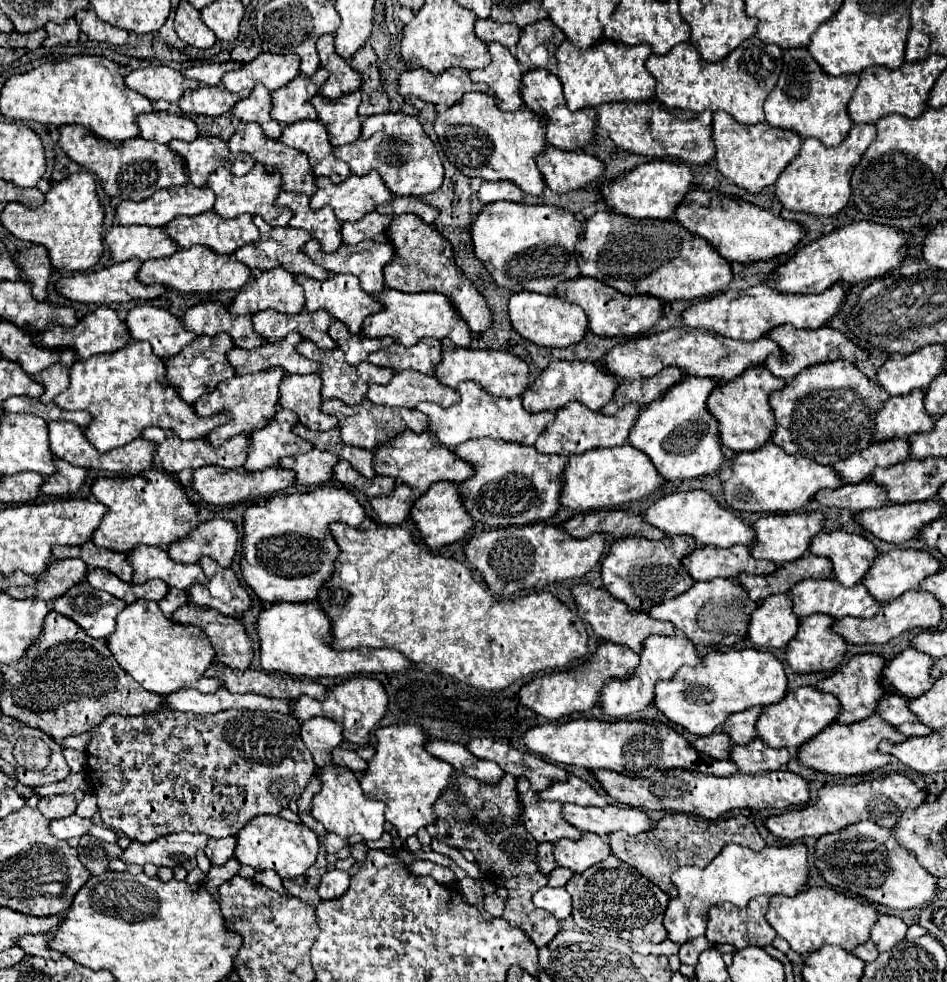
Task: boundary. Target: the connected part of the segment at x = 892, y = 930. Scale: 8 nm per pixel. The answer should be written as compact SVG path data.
M881 914L875 926L871 928L871 940L877 944L881 952L885 952L891 950L897 942L901 942L905 938L905 932L907 932L907 924L899 916Z

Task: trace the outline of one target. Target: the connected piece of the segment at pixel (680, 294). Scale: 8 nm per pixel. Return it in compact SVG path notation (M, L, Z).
M597 212L593 214L583 228L583 236L577 244L579 268L583 276L593 276L601 282L607 282L623 294L651 294L665 302L673 300L695 300L707 298L717 292L725 292L733 280L731 264L725 258L717 256L717 250L703 238L691 234L677 220L635 220L631 216L615 212Z

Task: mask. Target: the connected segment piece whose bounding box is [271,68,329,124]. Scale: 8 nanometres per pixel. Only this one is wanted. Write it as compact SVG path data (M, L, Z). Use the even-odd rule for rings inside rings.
M319 68L313 76L295 76L287 86L275 90L273 96L273 110L271 116L277 122L293 124L303 118L317 118L315 108L311 106L311 98L319 92L319 88L325 84L329 72L325 68Z

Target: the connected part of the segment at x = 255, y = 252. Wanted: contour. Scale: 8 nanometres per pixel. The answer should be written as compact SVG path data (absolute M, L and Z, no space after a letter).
M253 216L253 222L255 226L259 228L261 236L255 244L247 244L243 248L239 248L235 252L235 258L243 264L247 264L249 268L257 268L257 270L273 270L273 268L285 268L293 274L305 274L305 276L311 276L315 280L323 280L323 278L329 278L329 272L325 268L319 268L315 262L309 260L309 256L303 252L303 244L307 244L311 240L311 234L309 232L303 232L299 228L291 228L291 226L285 226L285 228L271 228L261 216Z

